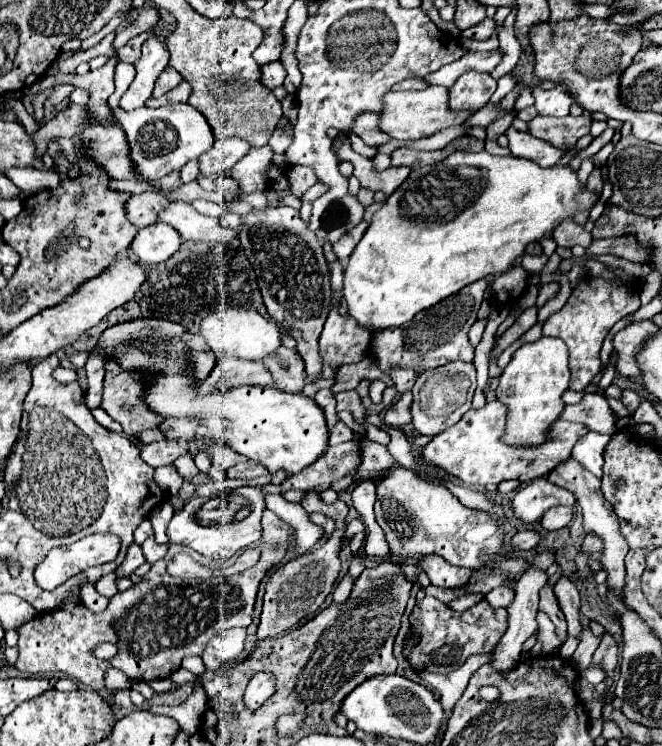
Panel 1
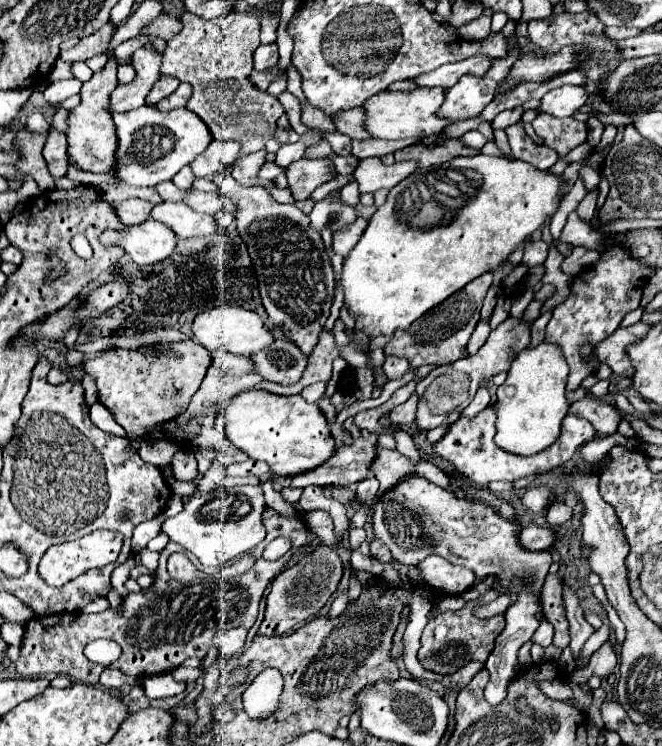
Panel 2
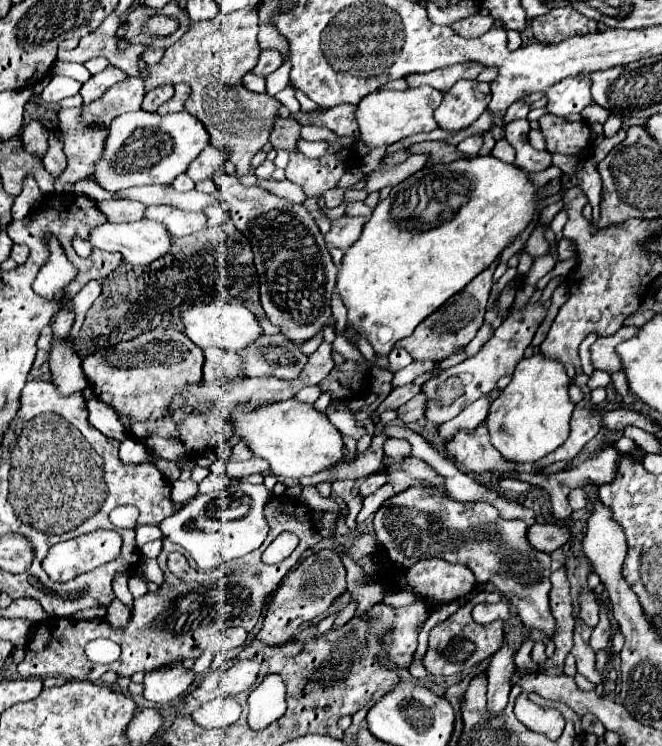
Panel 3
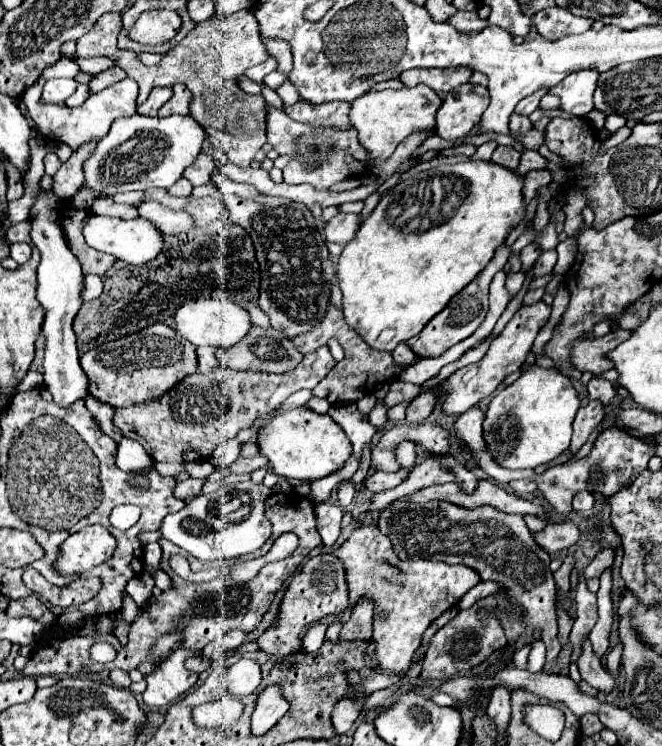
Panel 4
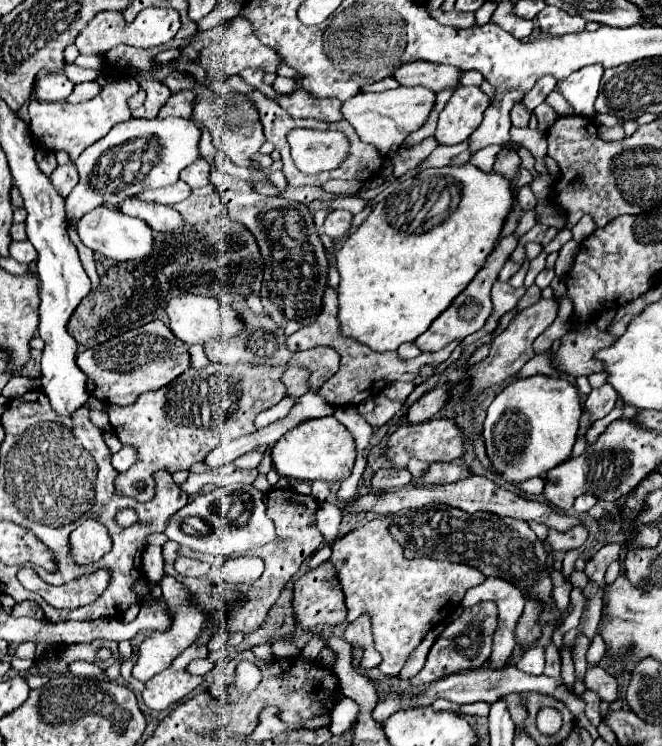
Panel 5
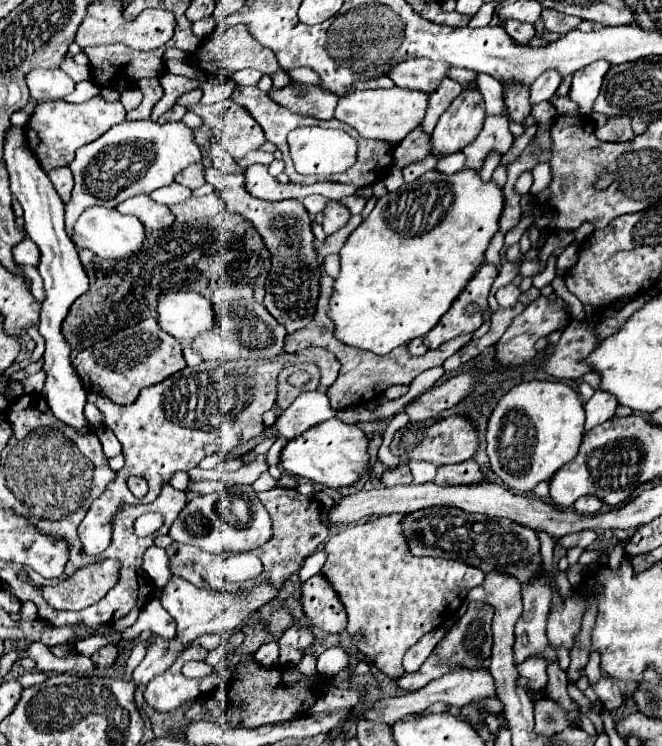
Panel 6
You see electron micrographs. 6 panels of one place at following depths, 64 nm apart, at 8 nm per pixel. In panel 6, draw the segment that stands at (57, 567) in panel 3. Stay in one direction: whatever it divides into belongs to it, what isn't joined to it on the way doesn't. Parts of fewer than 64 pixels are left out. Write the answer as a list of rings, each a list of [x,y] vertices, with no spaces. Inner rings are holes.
[[[306,348],[302,352],[296,354],[284,354],[280,360],[234,360],[234,362],[202,362],[200,366],[186,366],[182,372],[176,372],[176,376],[170,376],[168,380],[152,386],[152,388],[144,388],[144,392],[140,392],[138,400],[128,404],[128,406],[120,406],[110,402],[106,396],[96,396],[90,394],[90,402],[96,404],[104,416],[104,424],[106,428],[110,428],[116,438],[122,444],[122,452],[126,456],[126,466],[122,470],[118,470],[118,476],[112,484],[108,484],[106,492],[96,498],[88,510],[88,514],[84,516],[84,520],[78,526],[78,538],[82,542],[82,552],[88,556],[98,556],[102,554],[108,546],[110,546],[110,518],[112,514],[118,510],[118,506],[122,502],[126,504],[140,504],[140,502],[152,502],[156,500],[156,496],[160,494],[160,484],[164,484],[164,480],[170,480],[174,472],[184,470],[188,472],[190,468],[198,466],[202,458],[206,458],[208,454],[214,452],[222,452],[222,450],[230,450],[240,442],[246,442],[250,438],[254,438],[256,434],[260,434],[264,430],[262,424],[262,414],[266,410],[270,410],[276,402],[276,378],[280,374],[282,368],[298,364],[298,362],[314,362],[320,370],[320,390],[326,390],[338,376],[340,370],[340,362],[338,358],[324,350],[324,348]],[[130,476],[142,476],[148,480],[150,490],[144,498],[136,498],[130,488],[126,486],[126,480]]]

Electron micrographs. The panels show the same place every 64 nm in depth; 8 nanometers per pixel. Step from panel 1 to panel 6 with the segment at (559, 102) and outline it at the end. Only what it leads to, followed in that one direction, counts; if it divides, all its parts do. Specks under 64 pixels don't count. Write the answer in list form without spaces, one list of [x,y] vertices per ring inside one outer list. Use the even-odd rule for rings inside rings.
[[[600,60],[596,64],[588,64],[588,66],[580,68],[578,72],[574,72],[568,98],[578,104],[582,116],[590,116],[592,114],[594,100],[598,98],[598,90],[602,86],[602,78],[608,72],[608,68],[610,68],[610,64]]]

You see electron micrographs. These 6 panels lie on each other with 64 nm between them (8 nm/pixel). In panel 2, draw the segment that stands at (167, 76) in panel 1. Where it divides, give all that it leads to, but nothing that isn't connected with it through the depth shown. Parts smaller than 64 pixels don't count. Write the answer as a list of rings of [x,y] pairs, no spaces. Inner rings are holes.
[[[162,76],[162,78],[154,84],[152,92],[148,94],[146,104],[148,104],[148,106],[154,106],[154,104],[156,104],[158,100],[162,100],[164,96],[170,96],[178,84],[180,84],[180,80],[178,80],[178,78],[172,78],[172,76]]]

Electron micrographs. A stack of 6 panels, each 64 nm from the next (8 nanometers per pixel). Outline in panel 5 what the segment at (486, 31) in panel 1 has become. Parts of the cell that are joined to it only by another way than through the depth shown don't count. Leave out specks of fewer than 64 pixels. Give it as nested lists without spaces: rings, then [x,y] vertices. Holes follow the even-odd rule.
[[[432,12],[430,14],[444,26],[454,28],[472,28],[474,26],[474,13],[472,12]]]

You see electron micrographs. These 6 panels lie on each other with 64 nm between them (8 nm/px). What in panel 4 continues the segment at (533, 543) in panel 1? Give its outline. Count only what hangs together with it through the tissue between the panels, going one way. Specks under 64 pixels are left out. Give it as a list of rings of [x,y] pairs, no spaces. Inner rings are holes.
[[[562,522],[562,524],[546,524],[544,530],[534,532],[534,540],[540,548],[546,552],[558,552],[562,548],[568,548],[578,540],[578,526],[572,522]]]

